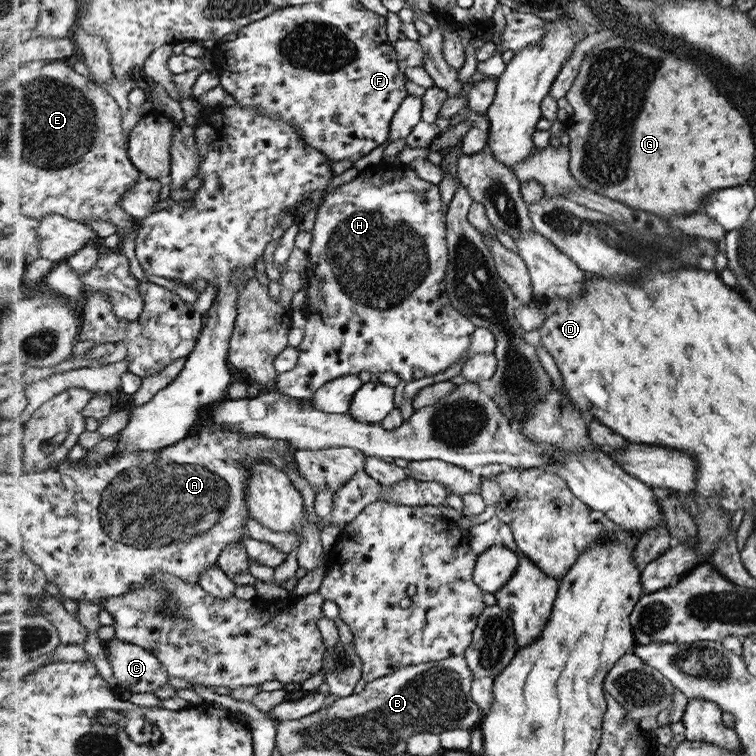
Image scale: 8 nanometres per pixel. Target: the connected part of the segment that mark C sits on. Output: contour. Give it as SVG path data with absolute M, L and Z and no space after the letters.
M117 638L106 644L117 685L134 693L152 693L170 682L171 674L155 651Z

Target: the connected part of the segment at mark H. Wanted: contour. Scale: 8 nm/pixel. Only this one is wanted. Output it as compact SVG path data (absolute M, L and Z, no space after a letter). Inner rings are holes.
M378 164L360 172L355 179L332 189L327 194L317 210L314 227L311 230L311 245L307 250L308 267L305 272L308 285L305 290L307 304L303 310L308 324L303 328L303 341L297 346L299 357L296 366L288 372L277 374L276 391L292 398L310 400L315 392L327 382L334 381L338 377L357 375L362 370L370 373L396 372L401 380L410 382L444 372L451 366L461 365L467 359L471 341L475 339L475 334L479 329L450 304L450 297L446 294L445 278L448 258L450 258L448 240L446 240L446 234L448 234L446 214L448 214L448 209L442 202L440 185L436 185L436 182L428 182L428 178L420 174L420 170L410 169L406 164L400 168Z

